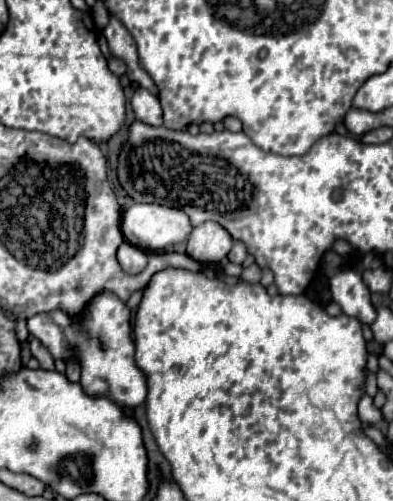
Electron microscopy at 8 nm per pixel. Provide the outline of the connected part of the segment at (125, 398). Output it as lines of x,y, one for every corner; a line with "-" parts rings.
102,292
94,302
90,302
90,310
82,318
70,318
60,310
34,314
26,320
28,330
36,336
54,358
66,360
76,356
82,364
82,380
80,384
88,394
108,396
118,406
136,408
146,400
146,378
142,370
134,362
134,342
130,338
130,310
126,304
110,294

